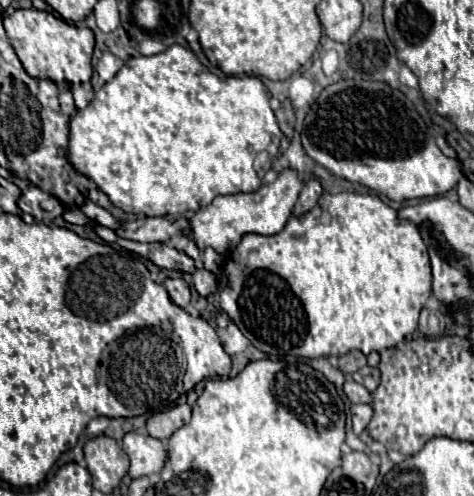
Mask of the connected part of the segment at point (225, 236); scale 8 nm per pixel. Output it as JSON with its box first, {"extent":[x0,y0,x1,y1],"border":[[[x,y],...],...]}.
{"extent":[188,169,302,256],"border":[[[285,169],[276,182],[264,184],[260,190],[250,194],[230,194],[230,196],[216,196],[208,206],[200,208],[188,218],[190,240],[196,242],[200,250],[214,248],[220,256],[230,256],[244,234],[278,234],[284,224],[288,222],[292,208],[298,200],[302,182],[295,170]]]}

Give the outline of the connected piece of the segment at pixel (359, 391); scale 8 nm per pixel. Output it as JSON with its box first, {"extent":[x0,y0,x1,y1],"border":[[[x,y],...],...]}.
{"extent":[344,376,372,404],"border":[[[350,376],[344,384],[344,392],[346,392],[346,396],[350,398],[352,404],[372,404],[372,394],[364,386],[354,382]]]}

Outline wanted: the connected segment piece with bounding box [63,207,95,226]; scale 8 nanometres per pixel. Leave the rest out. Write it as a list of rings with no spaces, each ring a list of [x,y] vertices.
[[[73,207],[70,209],[65,210],[63,214],[63,218],[74,225],[88,225],[88,224],[95,224],[94,221],[87,218],[78,207]]]

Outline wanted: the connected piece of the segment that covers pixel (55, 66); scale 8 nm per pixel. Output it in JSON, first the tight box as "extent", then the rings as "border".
{"extent":[4,8,94,84],"border":[[[36,8],[16,10],[4,20],[4,28],[16,56],[20,58],[24,70],[32,78],[40,78],[40,80],[46,78],[56,84],[60,84],[60,76],[64,76],[68,84],[90,82],[92,52],[94,52],[94,34],[90,28],[78,28],[66,24],[62,18]]]}

